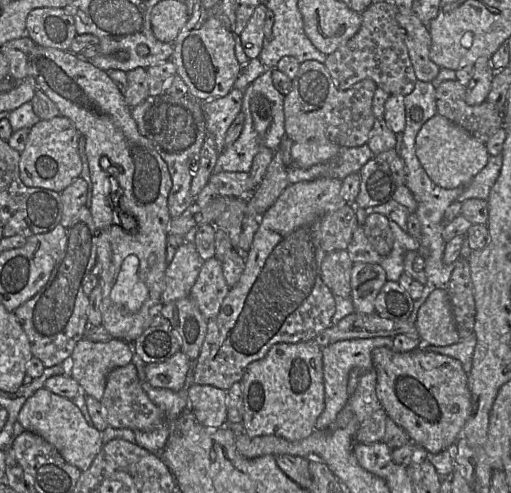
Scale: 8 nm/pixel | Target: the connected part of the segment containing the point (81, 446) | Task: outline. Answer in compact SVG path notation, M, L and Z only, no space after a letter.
M44 387L27 399L18 415L18 422L26 431L38 434L52 444L66 462L82 472L90 468L104 446L102 433L87 423L72 400L54 394Z

